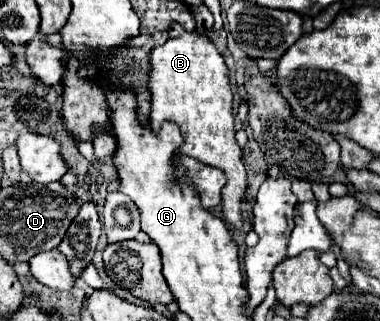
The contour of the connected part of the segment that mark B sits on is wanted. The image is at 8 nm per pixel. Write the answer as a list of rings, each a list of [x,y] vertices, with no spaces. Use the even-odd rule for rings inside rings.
[[[173,24],[169,28],[169,40],[163,46],[153,48],[151,64],[151,130],[159,132],[163,122],[175,122],[183,136],[183,144],[177,148],[177,154],[191,156],[225,172],[227,184],[223,188],[221,200],[223,216],[231,226],[241,228],[241,206],[245,202],[249,180],[241,162],[241,148],[235,140],[233,94],[229,88],[223,56],[207,36],[199,32],[187,32],[183,26]]]

